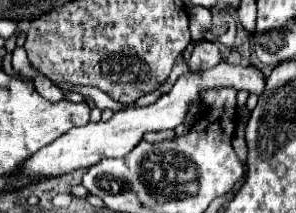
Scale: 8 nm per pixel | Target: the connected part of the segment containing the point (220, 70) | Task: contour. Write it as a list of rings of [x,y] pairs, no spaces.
[[[221,62],[211,70],[205,72],[187,72],[183,74],[175,86],[161,96],[155,104],[149,106],[133,106],[133,108],[125,108],[113,114],[111,120],[107,122],[89,122],[81,128],[71,128],[69,132],[65,132],[63,136],[59,136],[51,146],[45,146],[43,150],[35,152],[31,158],[27,158],[27,162],[19,164],[19,176],[27,178],[27,186],[35,186],[41,180],[49,180],[49,178],[59,178],[63,174],[69,174],[73,170],[79,168],[89,168],[93,164],[97,164],[103,158],[121,158],[125,154],[129,154],[137,142],[141,140],[141,136],[145,132],[157,132],[157,130],[173,130],[175,126],[179,126],[187,114],[189,102],[195,100],[199,102],[199,92],[205,88],[215,88],[215,86],[231,86],[235,90],[247,90],[253,92],[257,96],[261,96],[263,92],[263,84],[265,84],[265,76],[253,68],[253,66],[235,66],[235,64],[227,64]]]

